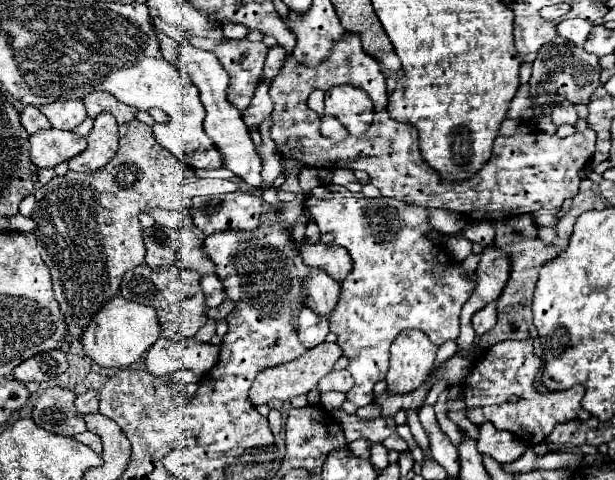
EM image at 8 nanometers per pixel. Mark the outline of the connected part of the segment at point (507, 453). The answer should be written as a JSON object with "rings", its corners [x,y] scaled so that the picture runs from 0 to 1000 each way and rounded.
{"rings":[[[789,879],[779,888],[776,938],[782,946],[805,954],[815,967],[824,967],[824,963],[841,958],[854,942],[854,925],[841,908],[821,896],[808,896],[802,883]]]}

